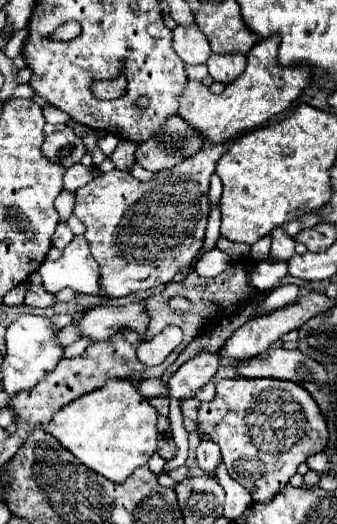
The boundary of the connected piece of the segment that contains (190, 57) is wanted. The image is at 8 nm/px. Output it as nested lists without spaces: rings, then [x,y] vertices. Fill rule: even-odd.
[[[197,25],[173,29],[173,49],[187,65],[205,63],[211,55],[209,41],[205,39]]]

